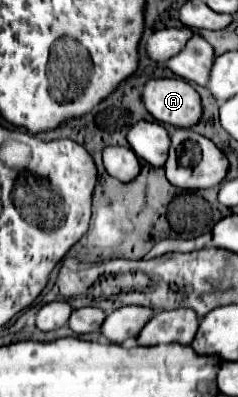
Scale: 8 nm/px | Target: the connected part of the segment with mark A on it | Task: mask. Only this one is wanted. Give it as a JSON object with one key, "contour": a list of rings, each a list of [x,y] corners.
{"contour":[[[183,78],[149,80],[143,88],[145,108],[163,124],[191,128],[203,116],[201,96]]]}

